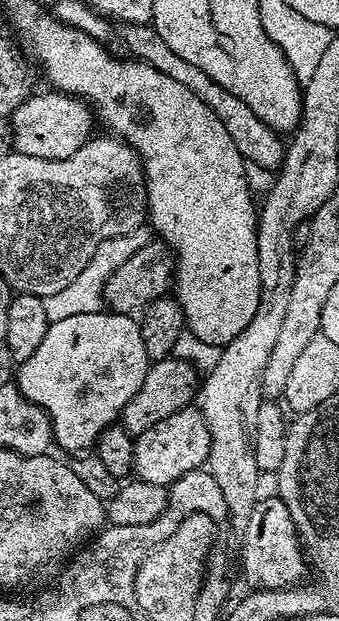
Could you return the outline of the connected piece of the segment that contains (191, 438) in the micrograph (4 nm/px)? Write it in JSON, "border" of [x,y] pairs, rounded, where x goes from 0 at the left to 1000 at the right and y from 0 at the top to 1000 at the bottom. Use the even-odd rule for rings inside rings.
{"border":[[[563,652],[507,665],[507,671],[484,671],[484,678],[460,678],[460,684],[448,684],[448,691],[425,691],[425,697],[404,700],[395,710],[392,763],[407,771],[437,775],[437,781],[499,786],[504,778],[543,768],[543,762],[587,757],[617,741],[617,736],[619,699],[614,697],[614,684],[602,678],[593,660],[581,654]]]}

